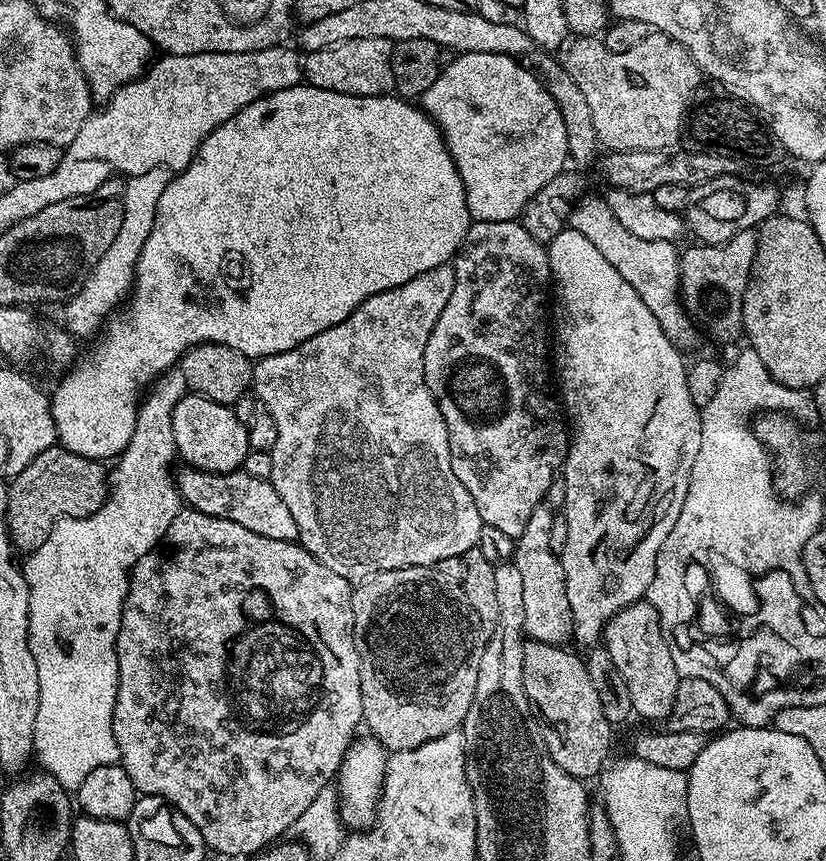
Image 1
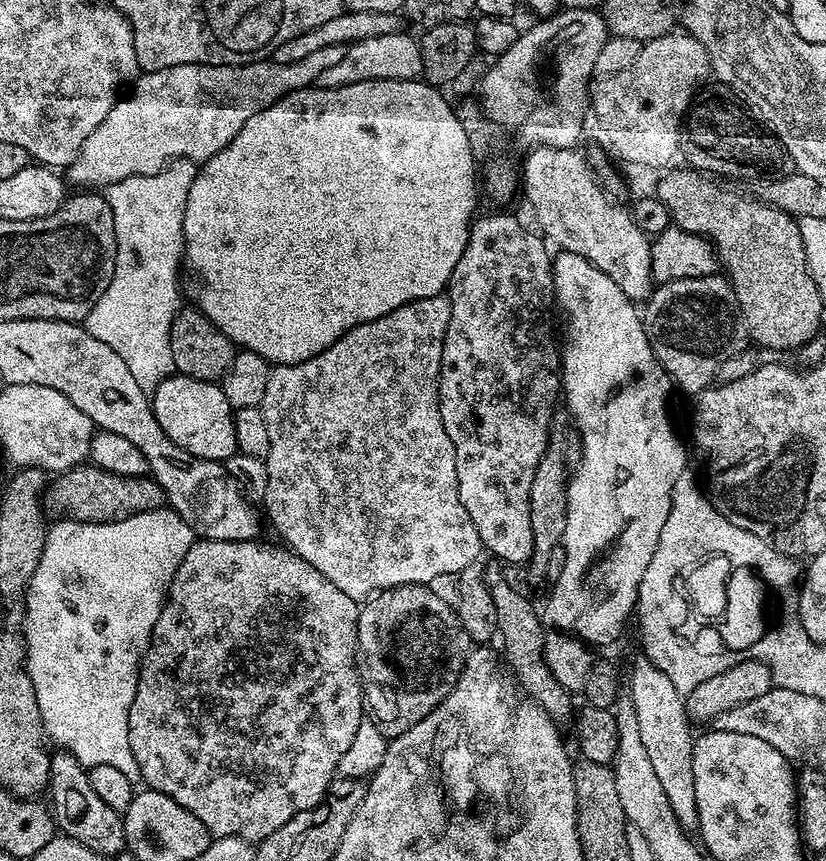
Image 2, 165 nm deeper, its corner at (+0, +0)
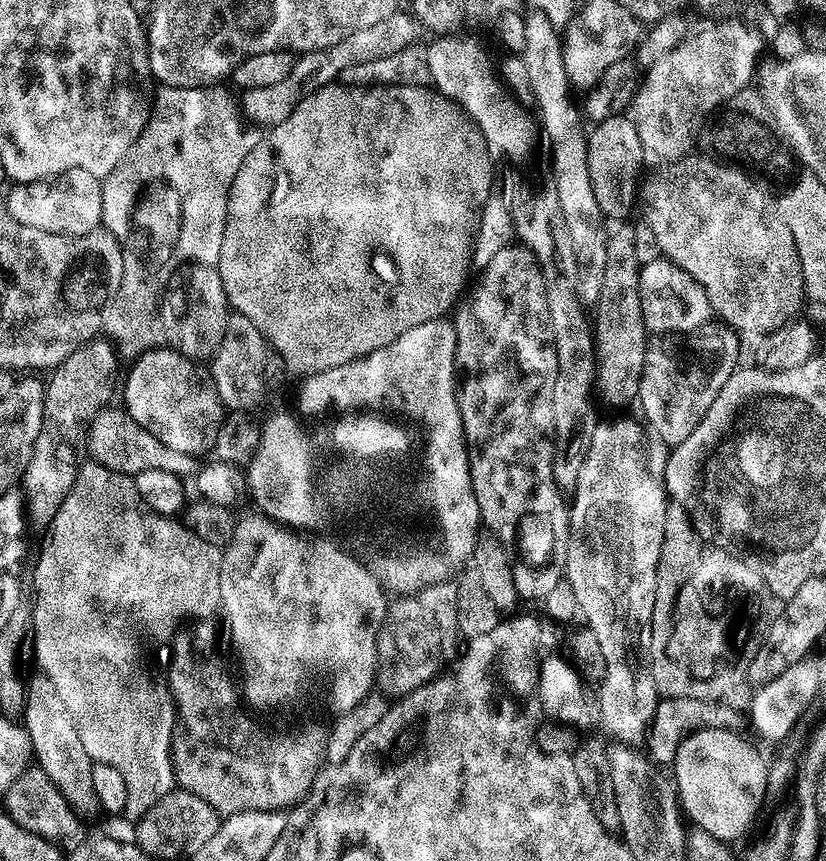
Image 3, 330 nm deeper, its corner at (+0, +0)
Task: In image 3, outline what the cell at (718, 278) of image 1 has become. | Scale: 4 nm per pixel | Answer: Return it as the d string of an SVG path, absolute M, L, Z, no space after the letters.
M707 322L691 332L669 338L656 334L647 341L642 362L638 405L644 411L652 432L667 446L686 440L702 422L702 414L710 410L710 402L718 398L718 390L726 386L726 378L736 371L740 356L738 333L723 322Z

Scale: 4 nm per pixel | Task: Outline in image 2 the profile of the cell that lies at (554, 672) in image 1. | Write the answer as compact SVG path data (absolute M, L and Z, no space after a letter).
M492 562L492 565L484 568L484 581L490 590L490 598L494 598L494 611L498 614L498 640L504 643L503 655L515 683L522 689L525 697L539 704L553 720L563 722L568 715L573 715L573 697L556 681L554 674L550 674L550 666L546 666L544 661L544 621L537 605L535 608L529 597L510 590L499 563Z

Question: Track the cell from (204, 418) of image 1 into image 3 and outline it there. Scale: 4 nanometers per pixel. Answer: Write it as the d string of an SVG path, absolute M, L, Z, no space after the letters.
M157 346L144 352L131 364L128 377L122 380L122 404L128 416L134 418L138 426L150 430L158 442L166 442L166 446L173 450L197 458L203 457L203 452L211 453L226 415L211 375L205 369L203 372L197 361L188 360L167 346Z

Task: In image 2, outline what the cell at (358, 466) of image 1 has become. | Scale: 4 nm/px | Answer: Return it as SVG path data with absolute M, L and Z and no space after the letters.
M447 295L415 300L406 306L398 306L398 310L390 310L390 314L382 314L382 318L374 318L374 322L354 326L342 334L338 342L322 350L322 354L306 362L277 364L268 374L266 392L259 407L266 418L266 430L270 438L266 457L266 498L262 502L267 523L269 520L276 527L277 534L285 540L281 541L291 551L310 562L318 574L330 578L330 582L334 582L342 594L350 594L350 598L357 602L364 602L385 588L400 587L403 584L429 585L438 575L457 575L466 566L481 559L482 545L478 530L474 530L474 522L470 522L470 514L466 514L466 506L462 506L462 498L458 494L454 442L450 442L450 434L446 434L446 426L442 426L440 413L440 363L451 313L452 303L448 301Z

